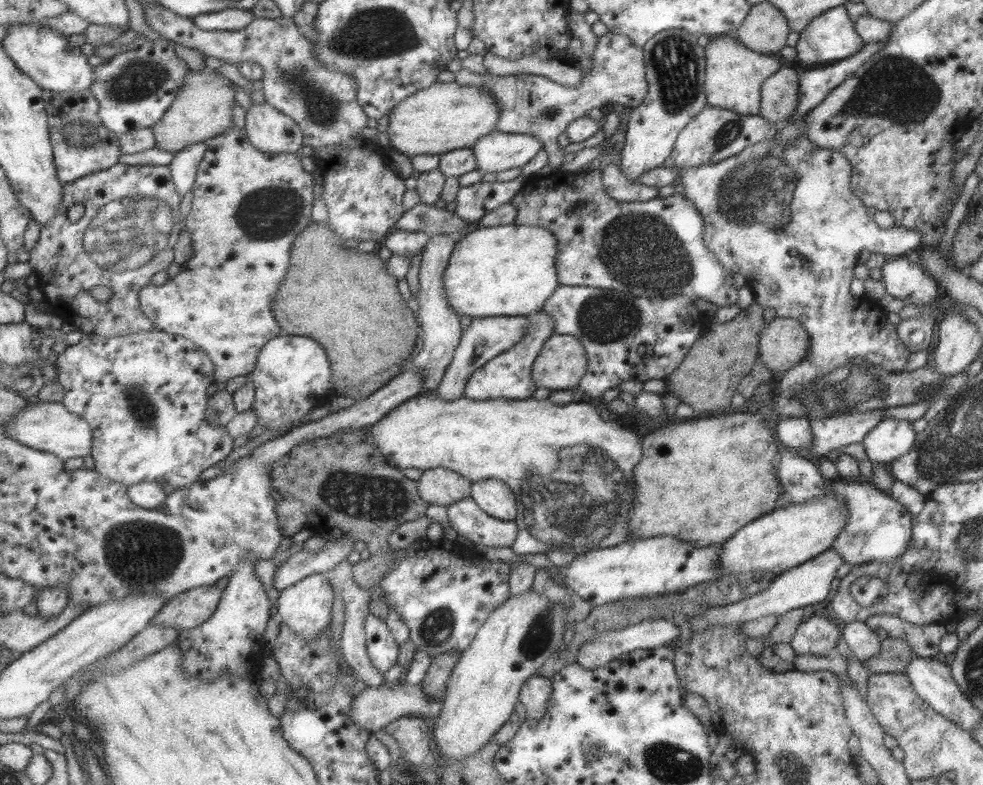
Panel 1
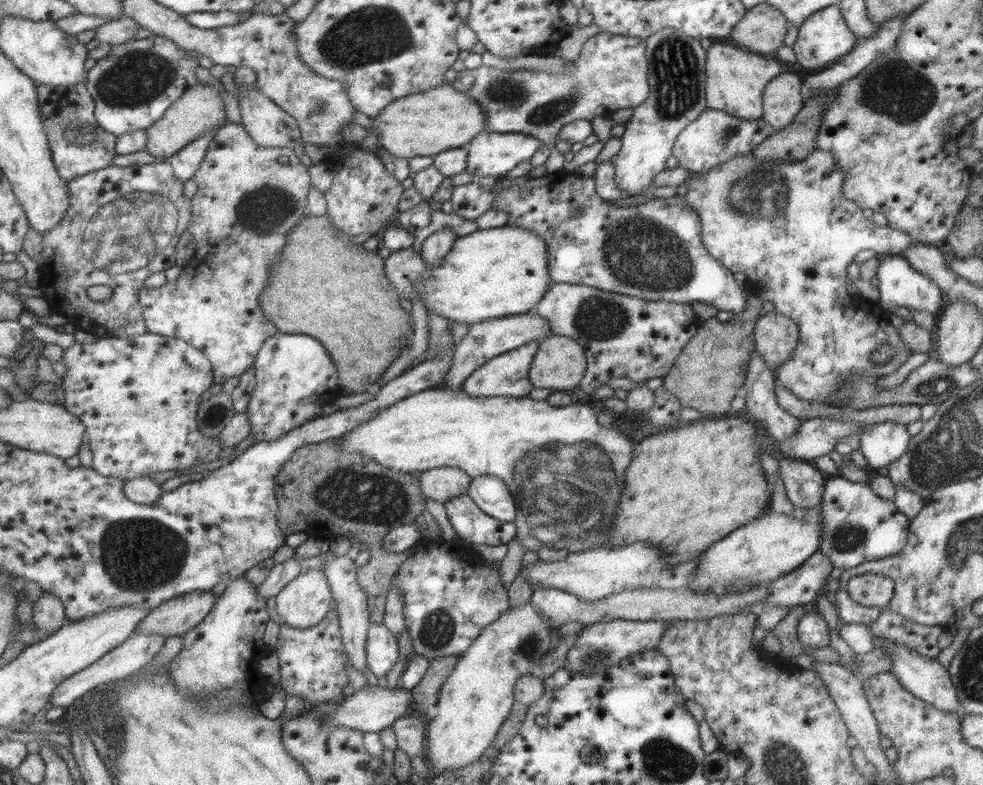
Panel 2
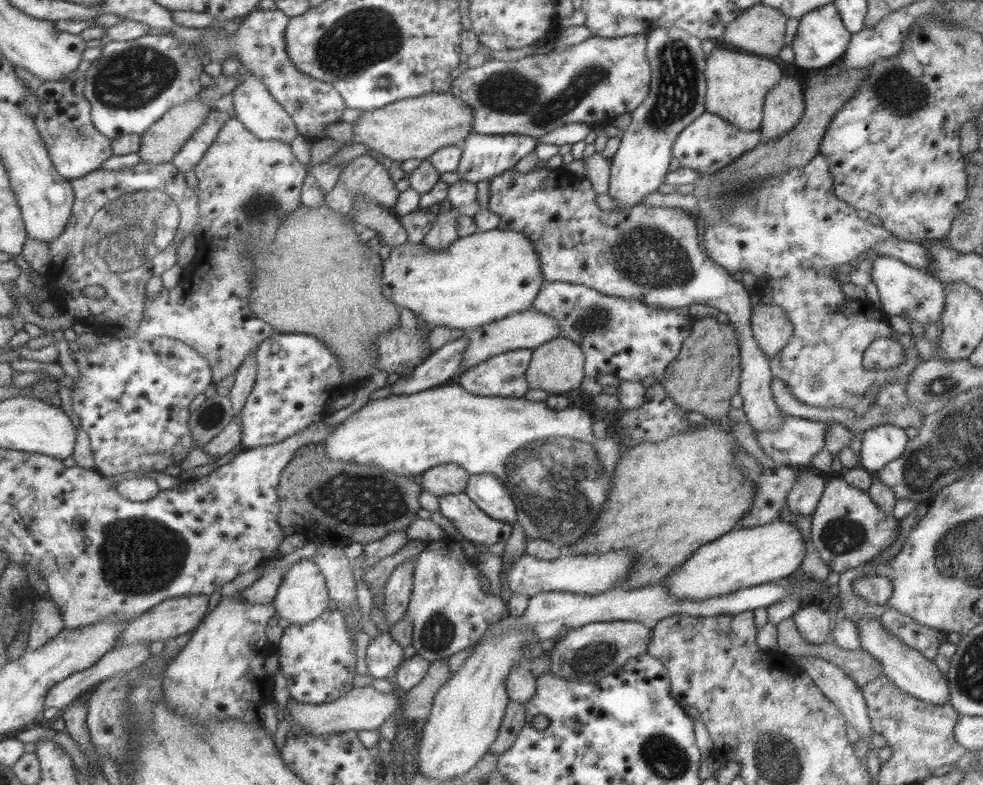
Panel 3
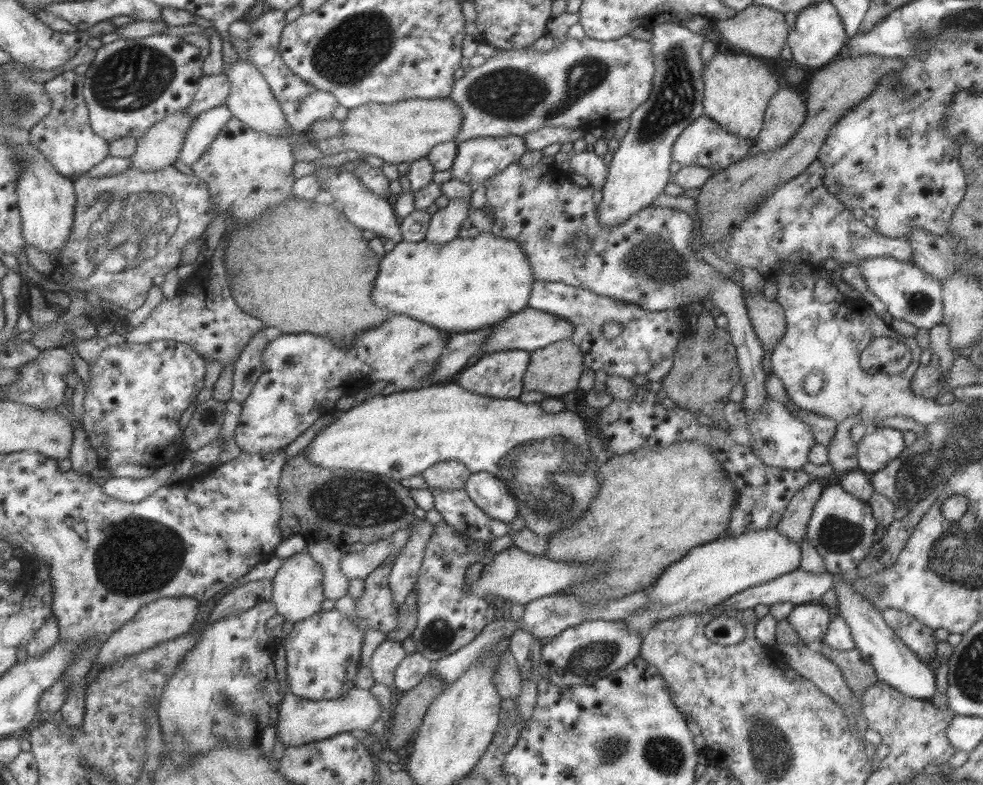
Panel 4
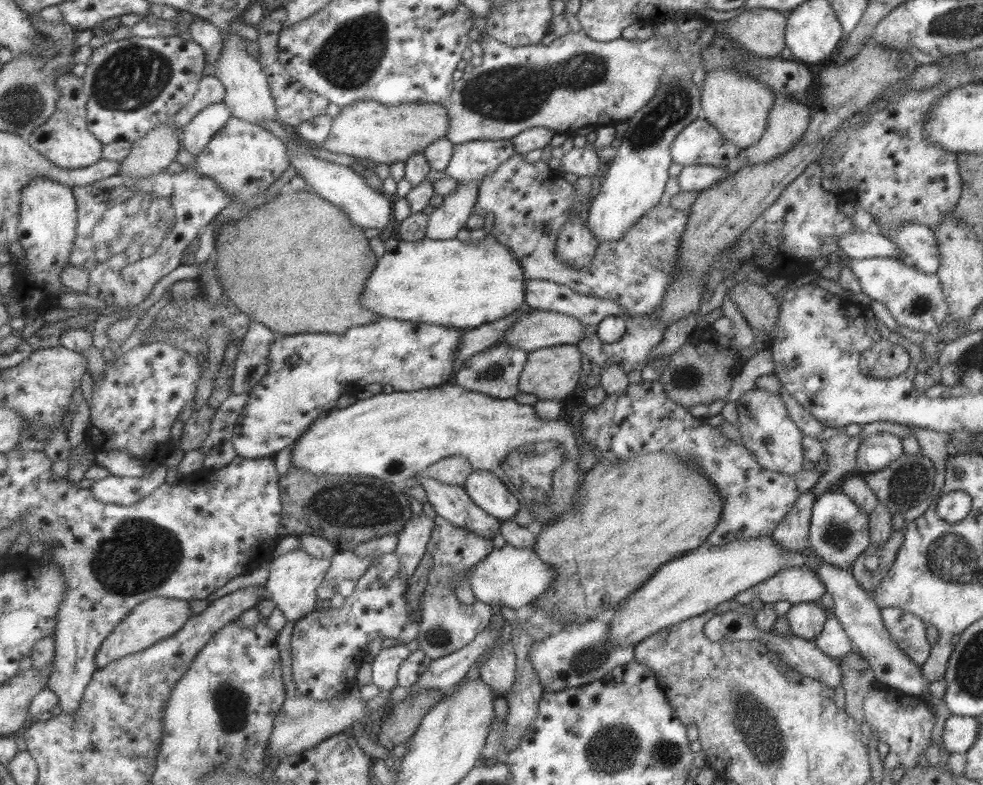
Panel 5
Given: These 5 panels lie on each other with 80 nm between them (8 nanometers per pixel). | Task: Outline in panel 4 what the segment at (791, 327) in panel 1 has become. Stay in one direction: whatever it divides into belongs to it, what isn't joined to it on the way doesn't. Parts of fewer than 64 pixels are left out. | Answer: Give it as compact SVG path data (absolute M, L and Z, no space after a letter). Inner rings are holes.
M743 290L742 295L752 329L763 350L770 352L786 329L781 305L776 300L767 300L761 291Z

